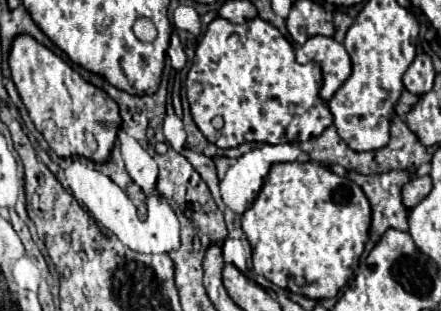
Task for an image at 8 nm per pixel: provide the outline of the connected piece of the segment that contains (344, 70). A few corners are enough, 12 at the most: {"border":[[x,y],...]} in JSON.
{"border":[[333,37],[295,47],[297,63],[321,67],[319,97],[329,101],[351,75],[351,59]]}

